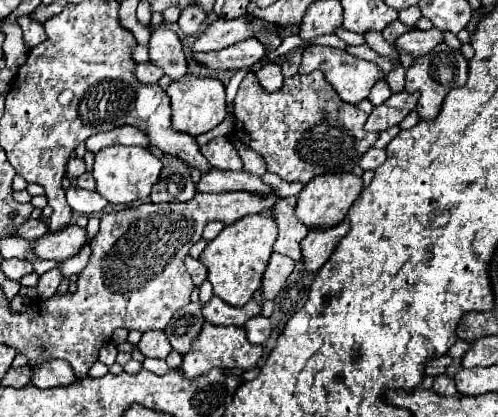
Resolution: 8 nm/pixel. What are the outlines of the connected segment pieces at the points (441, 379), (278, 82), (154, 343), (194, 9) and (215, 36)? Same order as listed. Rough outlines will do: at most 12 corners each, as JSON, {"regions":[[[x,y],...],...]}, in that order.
{"regions":[[[446,373],[434,377],[432,391],[456,397],[454,379]],[[278,63],[256,71],[266,93],[278,91],[284,81]],[[146,331],[138,349],[146,357],[166,359],[172,351],[164,331]],[[188,5],[178,19],[186,35],[200,31],[206,13],[200,5]],[[246,17],[216,19],[192,51],[216,51],[252,37]]]}

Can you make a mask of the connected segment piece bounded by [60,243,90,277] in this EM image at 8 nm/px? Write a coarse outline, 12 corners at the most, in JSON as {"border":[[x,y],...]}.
{"border":[[86,243],[76,255],[60,263],[64,277],[82,273],[90,257]]}

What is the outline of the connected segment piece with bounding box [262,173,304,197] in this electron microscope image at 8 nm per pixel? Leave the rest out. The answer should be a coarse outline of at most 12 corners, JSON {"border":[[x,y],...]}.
{"border":[[272,173],[262,175],[280,197],[298,195],[304,183],[286,183]]}

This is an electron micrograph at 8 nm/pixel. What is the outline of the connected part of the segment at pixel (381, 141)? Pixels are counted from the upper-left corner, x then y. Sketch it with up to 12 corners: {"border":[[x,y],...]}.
{"border":[[394,126],[380,132],[374,147],[385,149],[399,133],[400,127]]}

